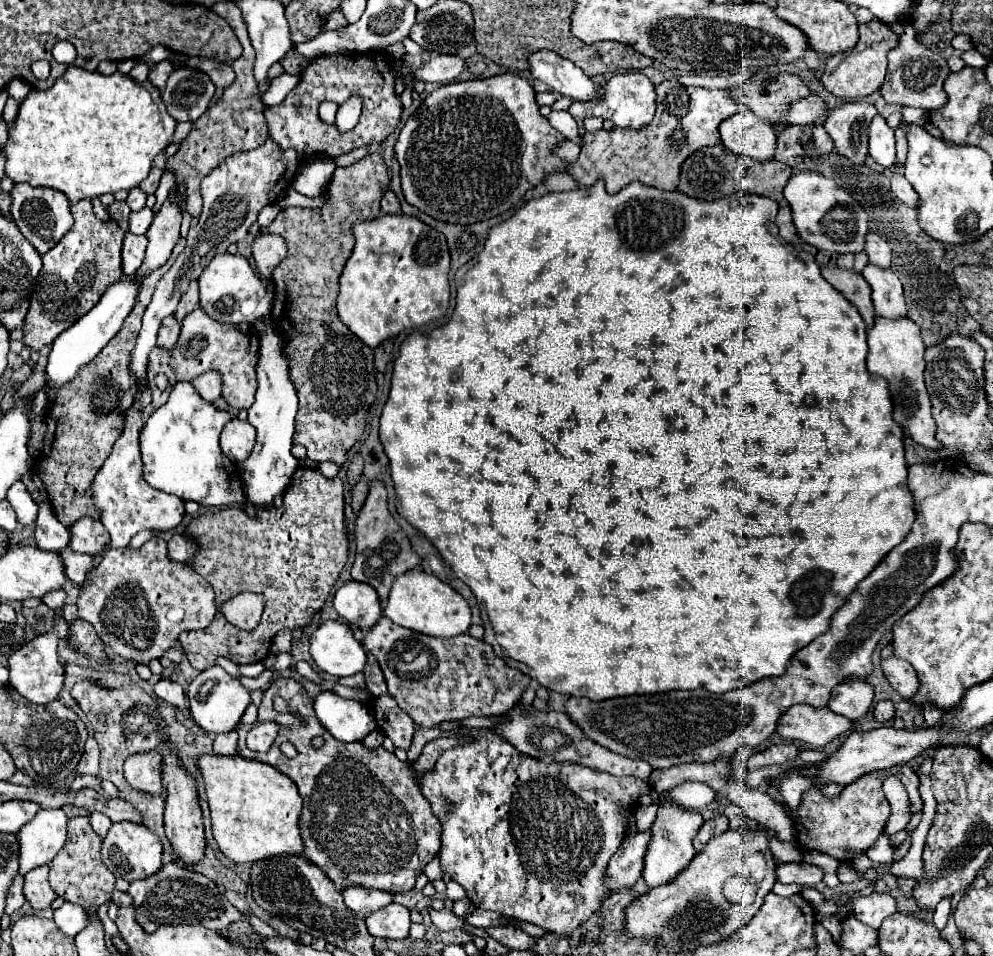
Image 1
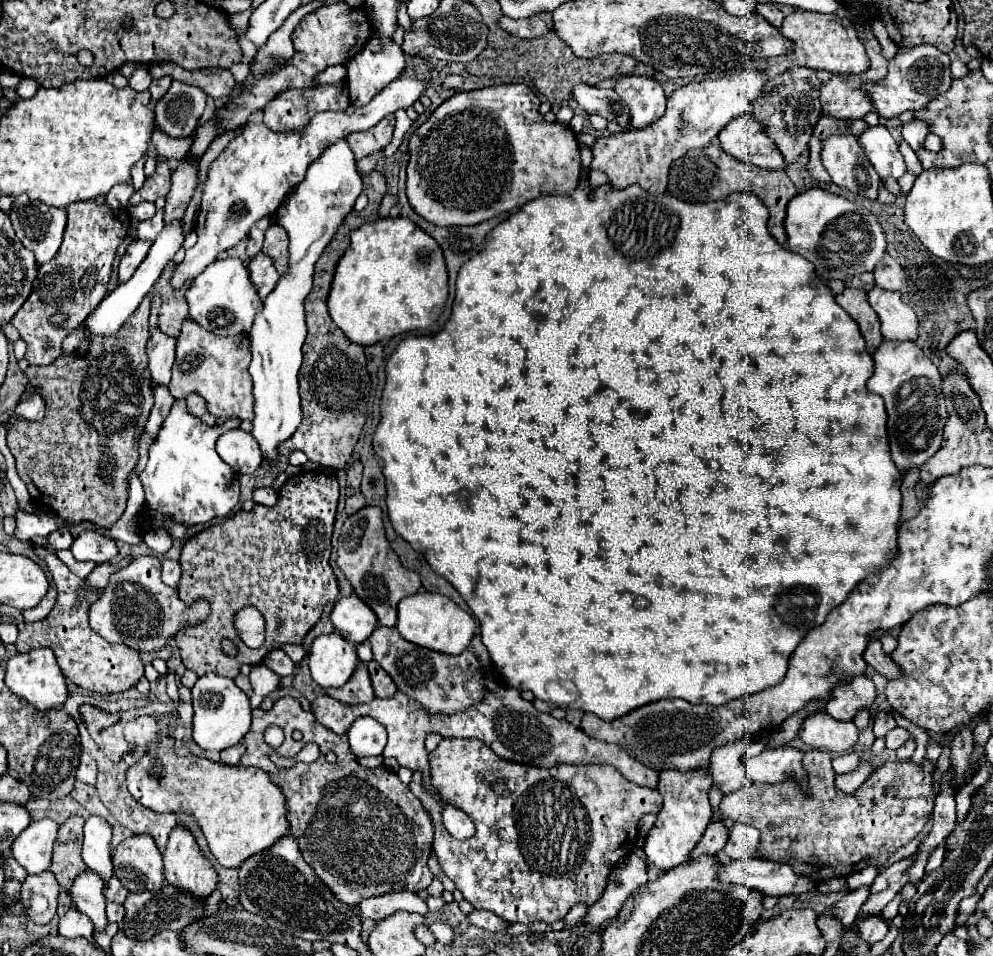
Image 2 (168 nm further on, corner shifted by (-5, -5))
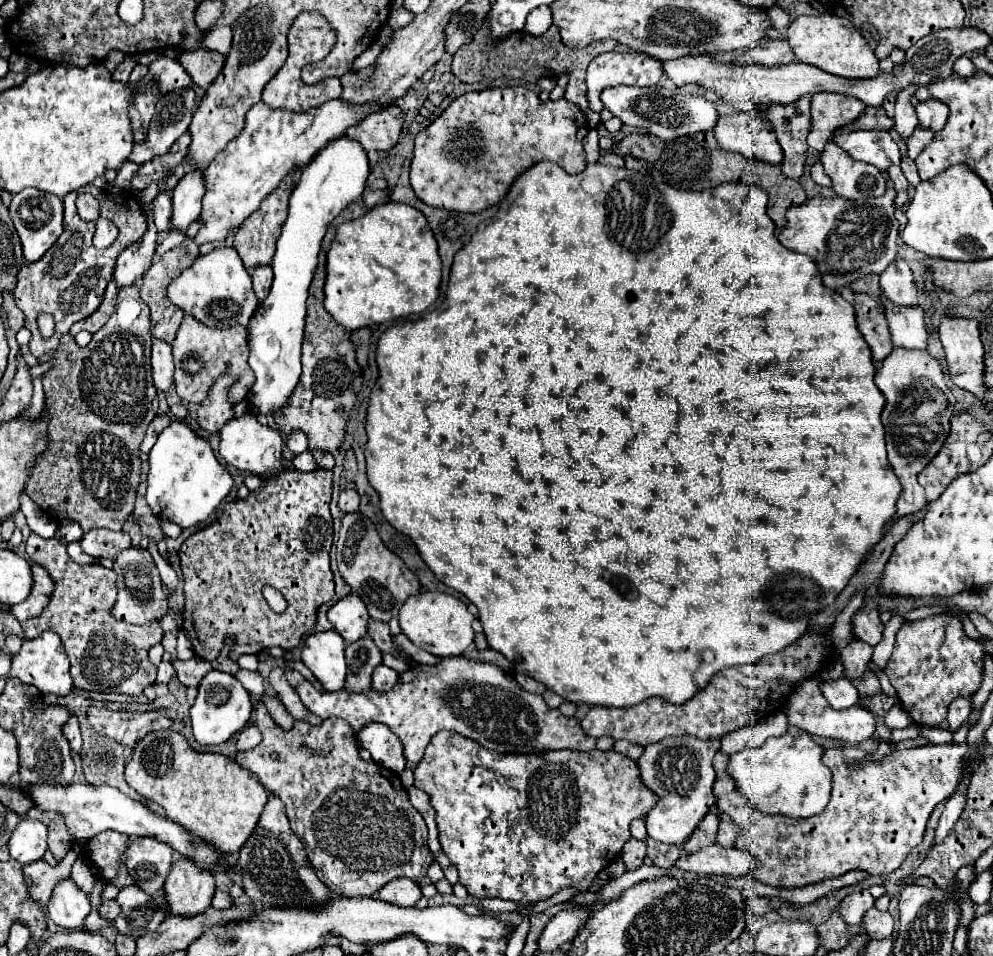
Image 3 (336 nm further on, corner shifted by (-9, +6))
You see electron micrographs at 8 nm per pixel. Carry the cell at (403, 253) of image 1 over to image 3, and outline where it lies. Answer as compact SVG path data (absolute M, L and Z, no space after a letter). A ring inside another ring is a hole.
M387 201L375 205L363 217L341 223L337 237L327 253L327 281L325 281L325 309L349 331L357 331L371 325L381 325L423 313L439 297L441 285L441 259L435 243L435 235L427 219L411 205Z

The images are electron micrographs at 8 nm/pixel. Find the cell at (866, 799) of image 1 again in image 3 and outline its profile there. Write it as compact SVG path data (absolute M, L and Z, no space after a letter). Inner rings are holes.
M925 745L915 749L903 749L893 751L889 759L881 761L869 761L865 759L859 769L849 769L845 763L845 755L841 749L827 749L823 755L823 763L833 773L831 783L831 801L823 809L823 813L811 817L811 819L787 819L785 815L763 815L763 811L755 811L751 807L749 799L743 799L743 795L737 795L733 789L727 795L717 797L717 807L723 813L729 813L729 817L741 825L741 835L735 841L737 849L749 851L757 867L753 869L753 877L761 883L769 883L775 887L801 887L807 883L817 883L821 879L833 879L847 871L861 869L871 875L887 875L895 871L907 853L923 841L927 819L937 803L951 797L955 791L959 779L961 779L961 763L963 757L967 757L971 749L963 745Z

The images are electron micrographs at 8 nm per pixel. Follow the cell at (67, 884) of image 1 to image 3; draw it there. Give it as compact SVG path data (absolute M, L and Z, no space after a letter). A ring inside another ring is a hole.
M61 815L51 821L47 843L49 843L49 851L55 855L57 861L61 861L67 855L67 851L73 847L73 839L71 839L71 835L67 831L67 825L63 823Z

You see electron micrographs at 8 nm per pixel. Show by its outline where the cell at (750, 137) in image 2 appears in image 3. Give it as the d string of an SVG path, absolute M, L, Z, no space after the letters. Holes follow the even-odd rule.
M725 103L717 107L719 123L715 125L717 143L727 149L741 153L749 159L765 163L781 163L783 151L777 143L775 131L757 113L735 111Z

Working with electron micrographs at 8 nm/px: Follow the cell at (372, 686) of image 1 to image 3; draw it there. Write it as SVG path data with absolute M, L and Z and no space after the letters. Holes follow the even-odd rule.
M379 663L379 667L375 667L373 671L373 689L375 691L387 691L391 689L399 679L399 673L383 663Z

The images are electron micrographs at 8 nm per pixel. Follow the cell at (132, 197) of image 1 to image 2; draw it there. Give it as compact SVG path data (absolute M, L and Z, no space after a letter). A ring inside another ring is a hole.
M141 202L139 206L131 206L129 214L137 220L149 220L155 214L155 204L153 202Z

